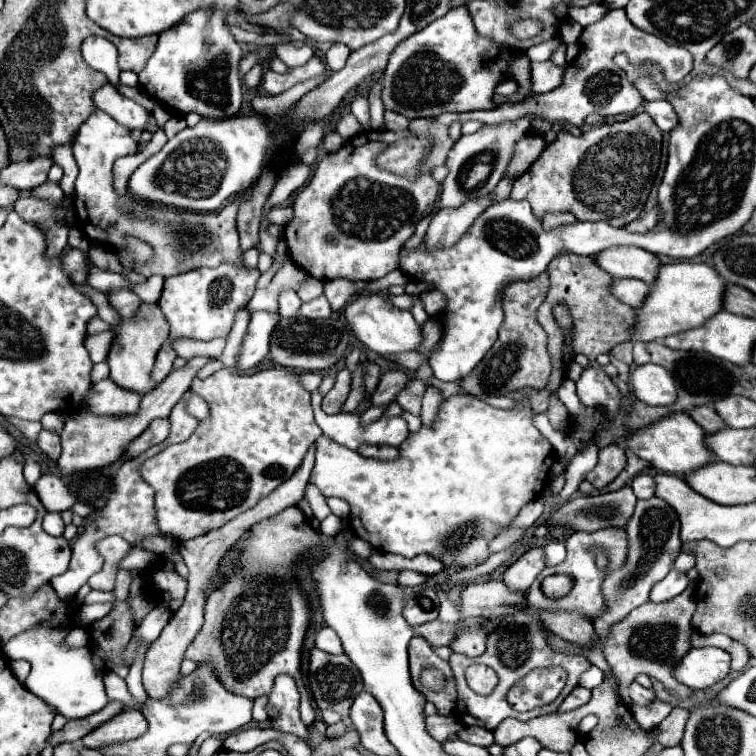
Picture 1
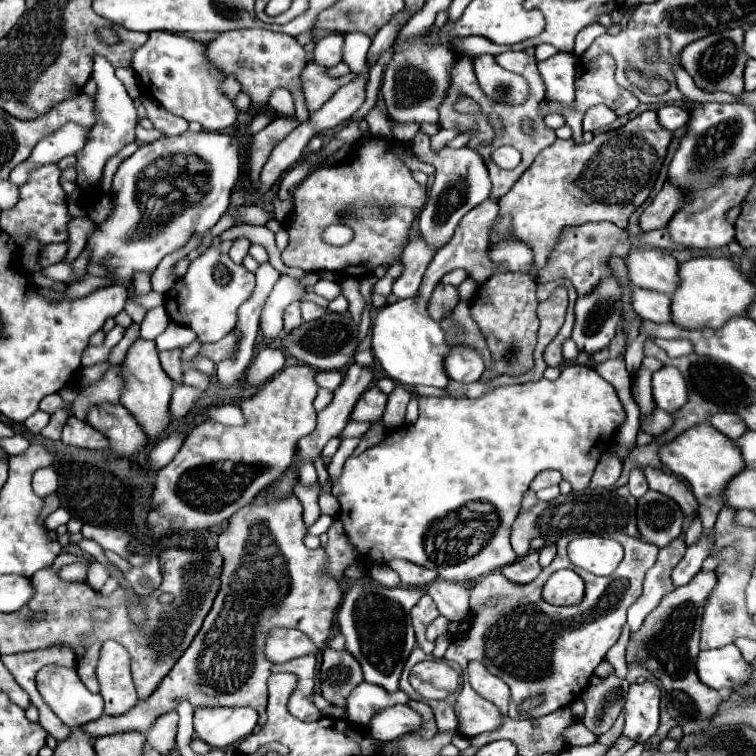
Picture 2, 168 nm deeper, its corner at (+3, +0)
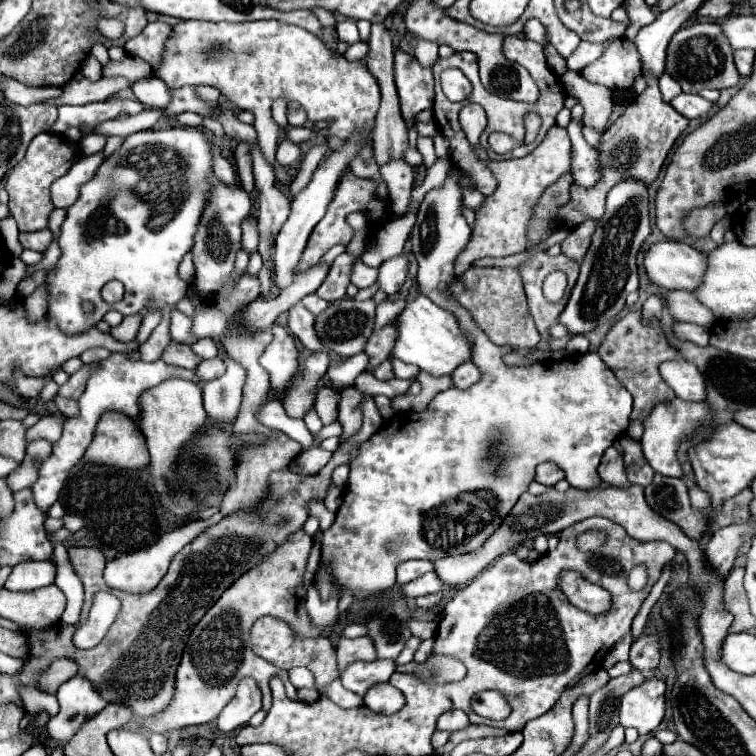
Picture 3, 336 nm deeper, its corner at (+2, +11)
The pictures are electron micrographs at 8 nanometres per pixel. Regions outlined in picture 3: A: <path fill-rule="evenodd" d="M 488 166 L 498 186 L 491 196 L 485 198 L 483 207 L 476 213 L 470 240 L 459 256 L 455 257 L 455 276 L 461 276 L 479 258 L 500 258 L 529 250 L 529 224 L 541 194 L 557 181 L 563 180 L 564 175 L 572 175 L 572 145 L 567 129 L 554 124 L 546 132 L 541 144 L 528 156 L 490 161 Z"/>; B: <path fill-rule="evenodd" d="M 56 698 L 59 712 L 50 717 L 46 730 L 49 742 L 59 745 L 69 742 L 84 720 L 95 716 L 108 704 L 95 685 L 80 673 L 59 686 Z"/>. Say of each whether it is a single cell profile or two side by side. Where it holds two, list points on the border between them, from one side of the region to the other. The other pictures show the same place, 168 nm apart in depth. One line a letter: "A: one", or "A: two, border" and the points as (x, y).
A: one
B: one

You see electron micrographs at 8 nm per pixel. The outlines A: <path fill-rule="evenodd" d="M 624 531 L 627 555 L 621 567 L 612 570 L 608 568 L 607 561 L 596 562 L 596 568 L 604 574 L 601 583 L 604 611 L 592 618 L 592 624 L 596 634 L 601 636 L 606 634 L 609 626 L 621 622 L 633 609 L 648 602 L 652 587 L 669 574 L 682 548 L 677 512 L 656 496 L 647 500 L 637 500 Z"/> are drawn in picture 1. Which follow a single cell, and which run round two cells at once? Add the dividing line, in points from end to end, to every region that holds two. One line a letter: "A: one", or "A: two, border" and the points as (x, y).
A: one

